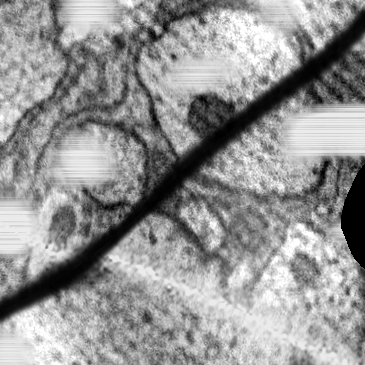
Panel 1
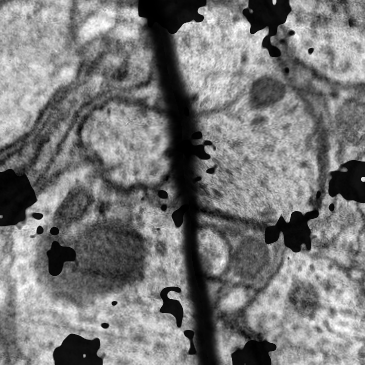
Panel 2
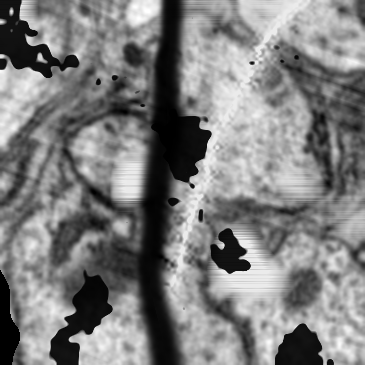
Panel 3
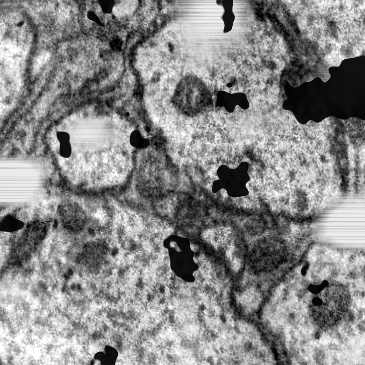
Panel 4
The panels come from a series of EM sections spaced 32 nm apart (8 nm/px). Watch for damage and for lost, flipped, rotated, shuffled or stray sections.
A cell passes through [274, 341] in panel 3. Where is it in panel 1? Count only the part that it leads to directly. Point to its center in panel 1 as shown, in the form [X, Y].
[311, 292]

